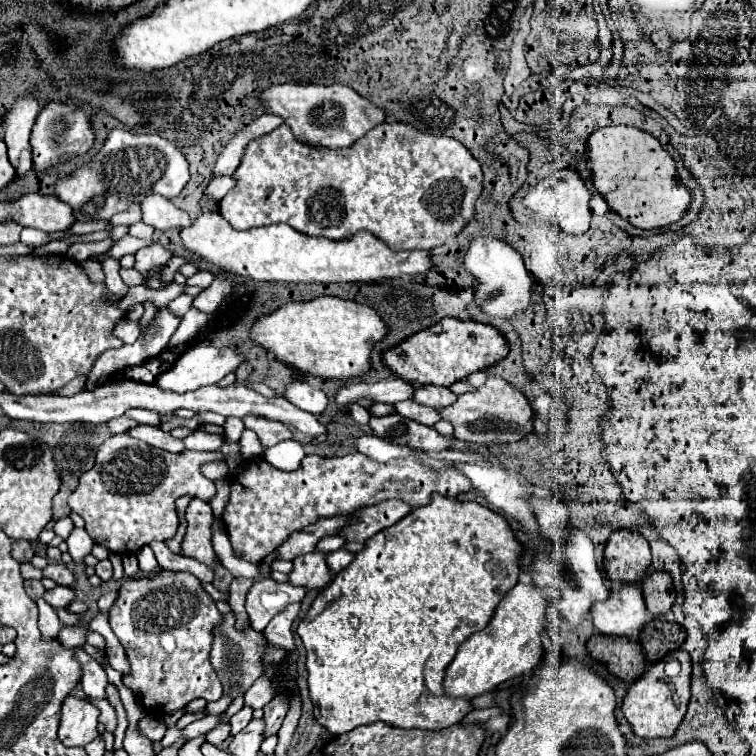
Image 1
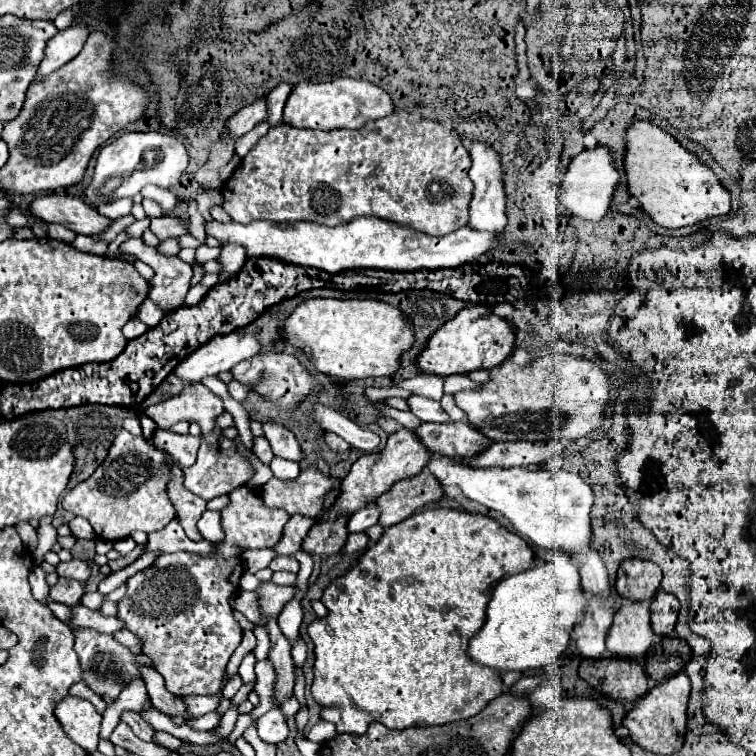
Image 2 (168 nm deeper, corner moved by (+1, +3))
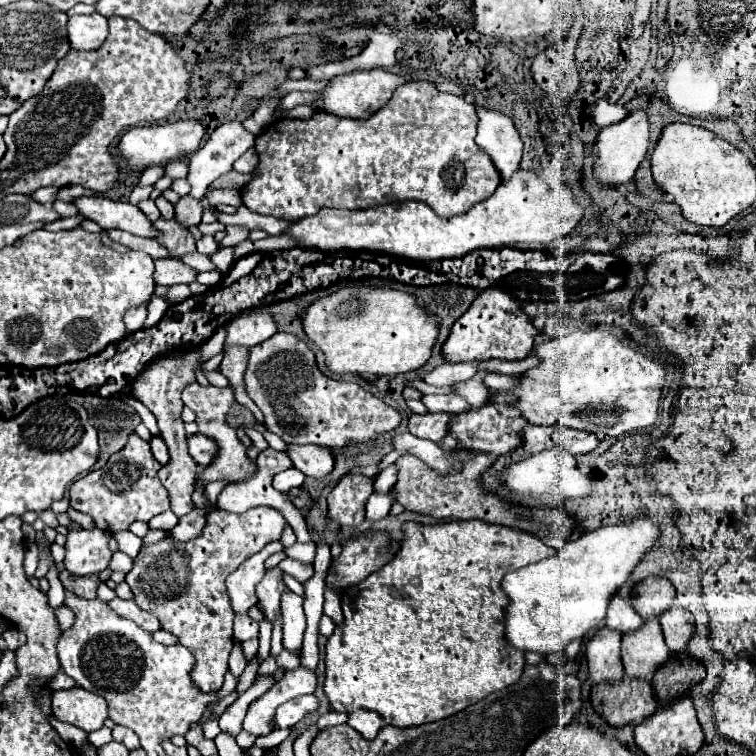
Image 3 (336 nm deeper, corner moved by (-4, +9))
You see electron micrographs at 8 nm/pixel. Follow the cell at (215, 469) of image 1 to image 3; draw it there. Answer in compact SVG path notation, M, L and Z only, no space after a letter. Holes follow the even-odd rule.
M192 434L188 436L188 450L190 450L190 456L200 464L200 466L206 466L210 464L210 460L214 458L214 440L202 436L202 434Z

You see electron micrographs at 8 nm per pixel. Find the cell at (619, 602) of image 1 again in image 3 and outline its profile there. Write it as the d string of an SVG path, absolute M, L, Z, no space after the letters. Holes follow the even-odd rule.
M646 618L644 624L622 636L622 662L624 672L630 678L652 680L656 668L670 656L666 648L658 618Z

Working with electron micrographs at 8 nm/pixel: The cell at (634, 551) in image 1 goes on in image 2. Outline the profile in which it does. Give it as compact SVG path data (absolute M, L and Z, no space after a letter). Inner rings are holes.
M625 560L619 568L615 588L627 600L651 600L661 586L661 568L647 560Z

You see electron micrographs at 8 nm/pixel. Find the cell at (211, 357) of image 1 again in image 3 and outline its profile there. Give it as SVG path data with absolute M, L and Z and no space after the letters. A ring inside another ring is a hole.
M256 310L244 312L242 316L236 316L226 326L226 340L224 340L222 354L226 354L226 350L232 346L252 348L252 346L268 340L274 334L276 334L276 322L270 314L262 314Z

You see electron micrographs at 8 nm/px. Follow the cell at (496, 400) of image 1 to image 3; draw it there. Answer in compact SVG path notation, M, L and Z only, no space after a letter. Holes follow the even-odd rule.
M590 328L580 330L562 338L552 338L542 342L534 348L536 358L540 360L538 366L526 370L524 374L514 376L514 394L518 400L510 402L510 406L518 408L528 424L534 426L554 426L564 424L576 430L594 432L598 436L622 436L624 432L632 432L638 428L646 428L656 422L658 418L658 400L660 390L664 388L664 366L648 360L644 354L636 352L630 346L618 342L612 334Z

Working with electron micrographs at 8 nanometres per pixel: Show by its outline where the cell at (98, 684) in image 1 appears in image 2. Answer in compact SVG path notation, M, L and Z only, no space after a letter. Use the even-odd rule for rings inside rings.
M127 710L127 712L123 712L121 720L123 720L125 724L129 724L129 728L131 728L141 740L157 744L157 742L155 742L155 730L153 730L153 726L151 726L149 722L145 722L145 720L141 718L141 714Z

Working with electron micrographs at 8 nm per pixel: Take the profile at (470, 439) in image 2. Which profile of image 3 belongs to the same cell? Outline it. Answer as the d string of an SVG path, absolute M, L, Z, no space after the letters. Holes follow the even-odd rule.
M486 404L478 410L468 410L462 414L456 414L450 420L450 434L458 440L460 446L470 448L474 452L484 452L484 454L506 454L512 452L514 448L520 446L522 438L522 428L528 422L522 418L522 414L514 406L506 404Z

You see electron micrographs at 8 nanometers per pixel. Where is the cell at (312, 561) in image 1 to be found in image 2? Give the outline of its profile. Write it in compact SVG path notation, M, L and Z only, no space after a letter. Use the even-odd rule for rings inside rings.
M341 514L337 522L315 522L303 540L303 550L319 556L331 556L339 552L349 534L349 530L345 530L345 522L349 522L349 514Z

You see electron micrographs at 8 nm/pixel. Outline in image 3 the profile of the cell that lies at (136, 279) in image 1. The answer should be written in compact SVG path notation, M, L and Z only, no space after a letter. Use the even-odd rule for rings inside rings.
M162 258L162 260L154 260L156 264L156 272L154 272L154 280L156 284L190 284L194 282L194 276L198 274L194 268L186 266L180 260L174 258Z

